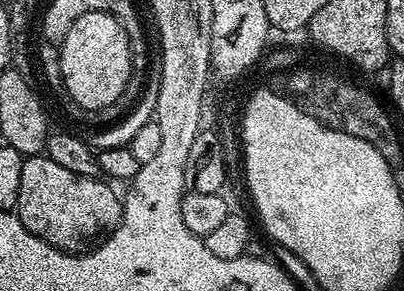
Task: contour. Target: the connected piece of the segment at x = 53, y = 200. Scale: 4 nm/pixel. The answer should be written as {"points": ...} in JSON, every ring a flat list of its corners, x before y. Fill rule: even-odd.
{"points":[[45,154,27,155,20,173,16,214,24,229,48,241,48,245,71,253,92,251,118,228,122,220,122,199,113,189,101,178,72,173,56,165,56,161,46,158]]}

